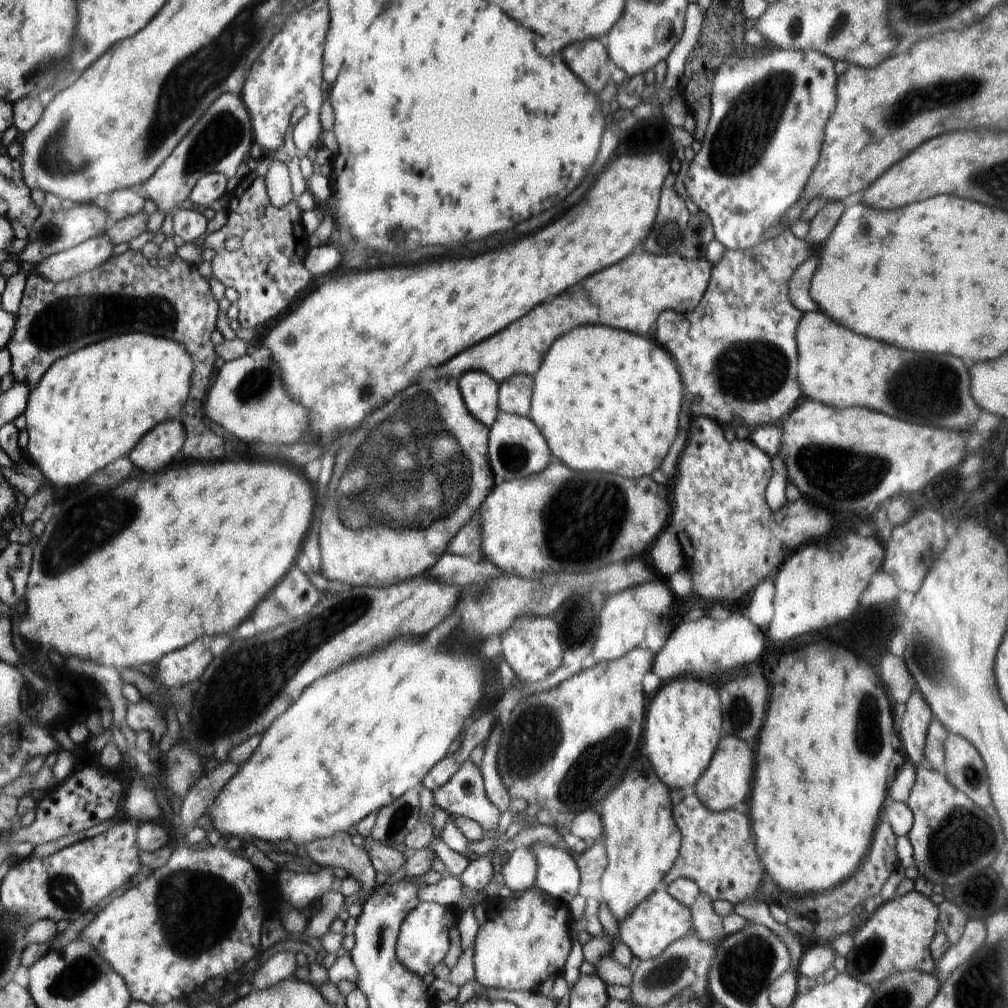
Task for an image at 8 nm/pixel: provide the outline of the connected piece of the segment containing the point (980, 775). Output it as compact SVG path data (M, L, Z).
M948 731L944 740L946 780L960 792L964 792L978 808L990 806L988 772L980 752L963 736Z

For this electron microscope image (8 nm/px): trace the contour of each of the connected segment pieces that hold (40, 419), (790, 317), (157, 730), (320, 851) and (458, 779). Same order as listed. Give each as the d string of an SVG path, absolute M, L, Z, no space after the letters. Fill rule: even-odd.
M134 332L118 336L118 338L110 338L98 344L90 344L82 350L71 353L70 355L59 358L40 379L35 387L31 387L29 392L24 418L26 418L26 430L29 440L27 447L24 449L25 457L35 467L36 475L38 475L45 483L54 486L72 486L72 484L82 484L84 480L88 480L94 472L102 470L104 466L108 466L110 462L114 462L120 456L129 455L132 450L139 444L147 432L152 428L166 422L166 420L176 419L180 417L181 410L186 404L190 394L190 384L192 384L192 370L194 370L194 362L192 356L186 352L184 344L178 344L176 340L164 338L161 335L152 335L146 332Z
M790 228L784 230L784 232L775 236L773 239L761 240L758 244L752 246L752 248L748 248L748 250L725 249L724 254L722 254L722 259L712 265L712 276L710 276L708 288L704 291L704 296L702 296L702 300L700 300L700 304L696 308L688 312L665 310L660 313L654 326L656 329L656 340L658 340L659 345L671 356L682 377L684 386L682 406L689 408L687 412L691 420L702 415L704 418L710 418L710 420L714 420L721 427L726 428L732 426L732 420L736 416L739 416L740 418L744 418L751 429L764 426L765 424L779 426L786 416L796 408L796 405L804 399L802 388L798 384L798 343L796 342L796 328L798 328L798 322L800 322L805 312L798 310L790 302L788 282L790 282L790 278L792 278L796 268L800 264L804 264L810 258L811 254L811 244L808 244L807 240L796 238Z
M141 698L136 703L129 702L127 705L126 724L139 733L142 730L148 730L154 740L158 742L162 738L162 734L166 732L166 726L162 722L162 718L158 716L158 706L152 704L150 700Z
M337 832L335 836L313 840L310 844L303 844L307 856L312 858L321 868L338 866L345 868L359 884L360 891L355 895L346 897L346 904L342 910L347 910L348 905L364 904L364 898L376 890L376 870L370 862L370 857L362 848L354 846L350 834Z
M470 759L432 794L434 806L442 808L446 814L476 821L485 832L496 830L501 812L488 800L481 770Z

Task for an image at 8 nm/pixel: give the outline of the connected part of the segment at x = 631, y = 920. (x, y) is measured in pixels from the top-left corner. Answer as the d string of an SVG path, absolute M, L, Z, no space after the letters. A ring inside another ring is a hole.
M652 891L652 894L648 896L648 898L642 900L632 912L628 912L628 916L624 916L624 920L619 923L619 939L630 948L633 956L643 961L660 956L672 942L676 942L676 940L688 936L692 928L693 920L689 908L686 908L684 904L680 904L677 900L674 900L674 898L668 894L668 891Z

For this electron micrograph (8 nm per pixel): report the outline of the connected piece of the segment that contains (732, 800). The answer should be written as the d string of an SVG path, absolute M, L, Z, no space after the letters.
M723 735L714 751L714 756L696 782L696 796L710 812L724 812L742 808L742 802L746 800L750 792L750 766L752 764L752 752L750 748L739 738Z

